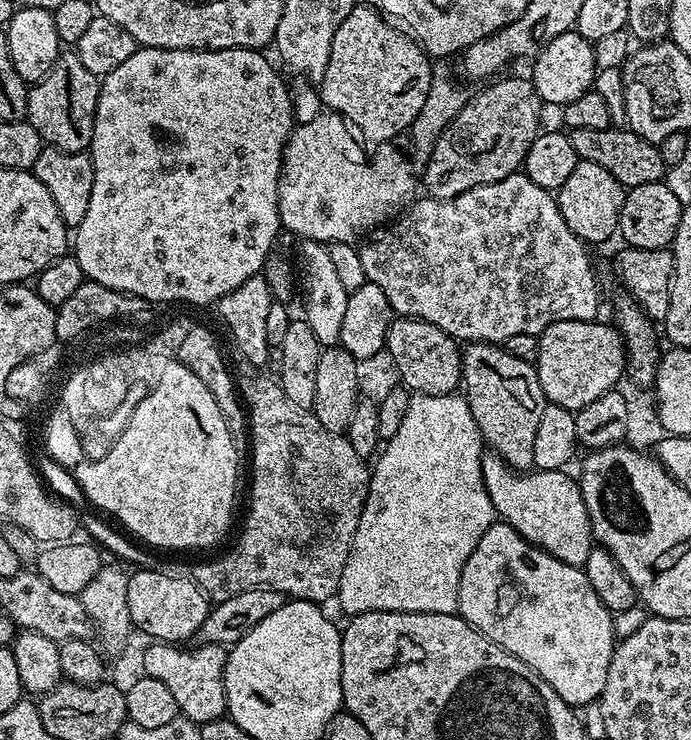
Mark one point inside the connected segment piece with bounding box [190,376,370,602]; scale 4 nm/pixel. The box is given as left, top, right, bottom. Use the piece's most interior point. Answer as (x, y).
(309, 486)

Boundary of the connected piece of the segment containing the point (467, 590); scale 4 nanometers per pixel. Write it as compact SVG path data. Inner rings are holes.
M505 522L494 523L486 530L486 534L482 534L482 538L478 542L478 546L474 546L470 558L466 558L466 566L462 566L462 578L458 582L458 615L471 628L480 631L487 640L502 646L502 650L514 654L514 658L526 662L526 666L530 666L530 670L537 672L556 691L558 698L562 698L567 704L573 706L595 705L599 701L602 690L606 686L606 674L610 670L610 658L613 650L616 649L618 639L613 624L613 613L608 612L606 606L602 606L602 600L598 598L598 594L594 594L583 567L567 565L566 562L559 561L558 558L527 541L518 530L512 529Z

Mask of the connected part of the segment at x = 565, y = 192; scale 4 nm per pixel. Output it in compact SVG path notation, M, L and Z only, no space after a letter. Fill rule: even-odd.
M577 159L570 178L566 178L555 193L554 204L560 209L562 218L566 218L566 226L570 226L580 241L585 245L600 244L617 235L625 191L624 185L614 178L614 174L610 174L610 170L598 166L598 162Z

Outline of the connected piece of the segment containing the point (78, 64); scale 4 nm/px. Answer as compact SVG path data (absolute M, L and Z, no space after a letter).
M64 50L50 71L29 87L26 120L38 130L47 147L63 152L88 152L91 149L100 81L101 77L90 74L90 70L82 66L82 58L78 58L76 51Z

